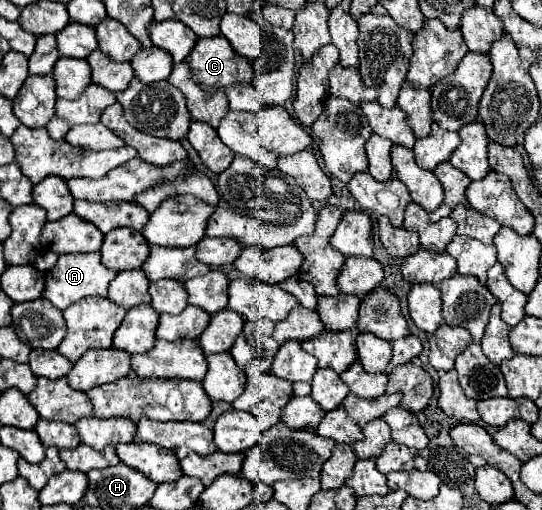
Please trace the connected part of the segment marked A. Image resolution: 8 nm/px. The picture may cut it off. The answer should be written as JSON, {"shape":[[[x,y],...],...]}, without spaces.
{"shape":[[[76,253],[76,255],[60,255],[54,269],[50,269],[46,273],[46,289],[42,291],[42,297],[48,299],[54,307],[58,309],[66,309],[72,303],[84,299],[84,297],[106,297],[108,295],[108,285],[110,281],[116,277],[114,269],[106,269],[106,265],[102,265],[102,257],[100,253]]]}

